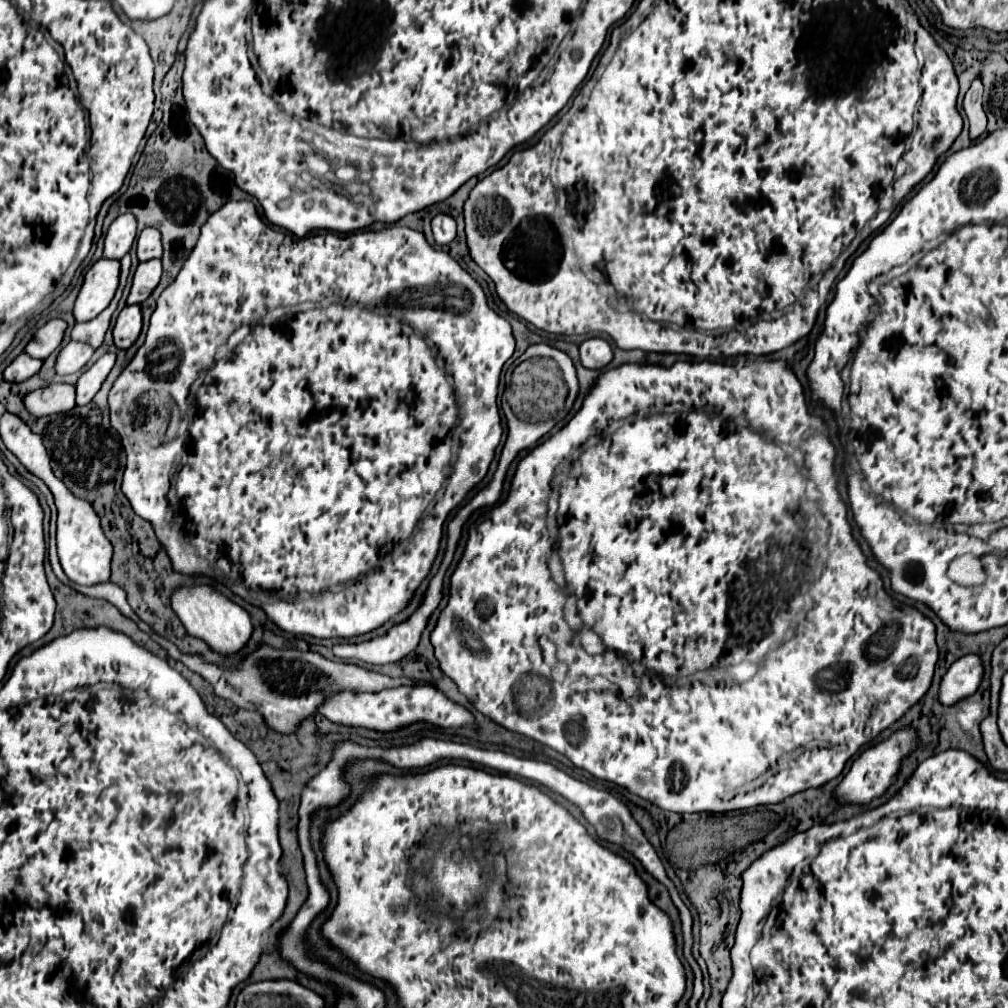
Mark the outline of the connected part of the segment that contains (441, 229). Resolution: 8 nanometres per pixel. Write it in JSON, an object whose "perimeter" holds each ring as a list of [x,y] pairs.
{"perimeter":[[[437,214],[433,218],[433,236],[435,236],[435,242],[439,246],[449,244],[457,236],[457,224],[455,224],[455,220],[451,216]]]}

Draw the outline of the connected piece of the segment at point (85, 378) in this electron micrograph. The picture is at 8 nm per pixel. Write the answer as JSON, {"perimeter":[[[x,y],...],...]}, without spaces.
{"perimeter":[[[107,352],[87,372],[81,374],[81,378],[77,380],[77,406],[85,406],[93,400],[93,396],[99,392],[99,388],[105,380],[105,376],[111,372],[115,358],[117,356],[113,352]]]}

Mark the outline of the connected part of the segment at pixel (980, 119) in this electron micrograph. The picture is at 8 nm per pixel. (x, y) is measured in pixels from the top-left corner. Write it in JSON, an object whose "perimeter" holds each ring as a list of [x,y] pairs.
{"perimeter":[[[973,80],[971,88],[967,90],[965,94],[965,100],[963,100],[963,110],[971,122],[971,138],[979,138],[983,132],[985,132],[985,126],[987,126],[987,116],[983,112],[983,84],[981,80]]]}

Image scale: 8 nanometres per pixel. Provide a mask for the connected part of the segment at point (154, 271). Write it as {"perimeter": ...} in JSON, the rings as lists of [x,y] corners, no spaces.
{"perimeter":[[[159,258],[141,262],[135,270],[127,304],[141,304],[143,300],[147,300],[149,294],[157,288],[159,278],[161,278],[161,260]]]}

